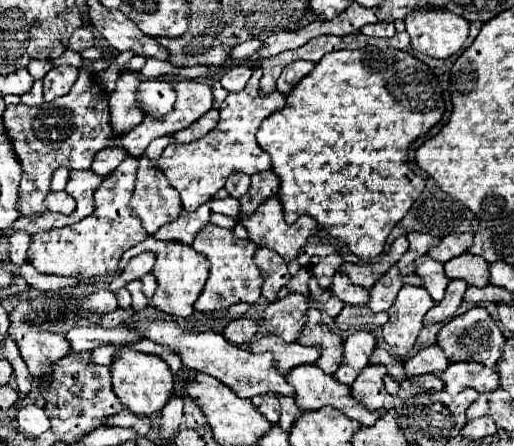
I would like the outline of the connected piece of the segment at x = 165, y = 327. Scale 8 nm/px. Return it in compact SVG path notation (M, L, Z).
M144 319L144 321L134 321L130 325L136 325L150 341L172 347L180 355L182 363L188 369L202 371L202 373L208 373L208 375L216 377L218 381L228 385L242 399L250 399L254 395L264 395L264 393L296 397L296 391L292 389L292 385L288 385L288 381L278 373L272 353L256 355L256 353L246 351L238 345L230 345L220 333L214 333L214 331L200 331L200 333L198 331L196 333L186 331L186 329L178 327L174 321L148 321L148 319Z

